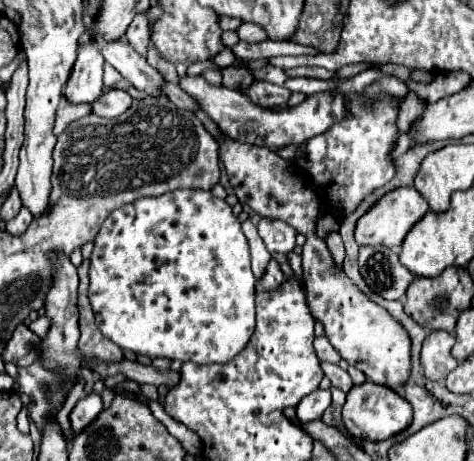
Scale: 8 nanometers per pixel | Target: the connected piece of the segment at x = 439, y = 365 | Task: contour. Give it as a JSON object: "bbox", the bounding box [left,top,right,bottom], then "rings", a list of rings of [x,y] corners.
{"bbox":[421,331,457,381],"rings":[[[431,331],[425,341],[423,341],[423,349],[421,349],[421,365],[425,371],[425,377],[431,381],[445,381],[445,377],[457,367],[457,361],[451,355],[451,347],[455,345],[455,335],[447,333],[447,331]]]}

